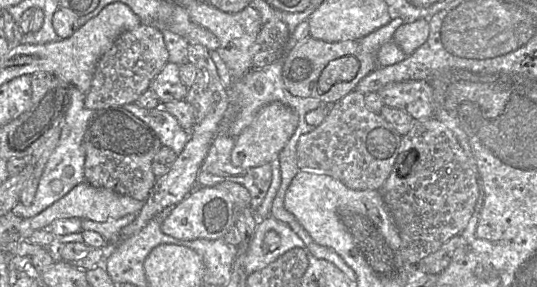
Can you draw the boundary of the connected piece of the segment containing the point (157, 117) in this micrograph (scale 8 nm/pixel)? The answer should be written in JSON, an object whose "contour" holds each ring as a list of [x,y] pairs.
{"contour":[[[137,103],[125,104],[122,107],[146,123],[156,133],[162,146],[171,148],[176,155],[183,151],[189,139],[189,133],[165,108],[159,106],[146,109]]]}

